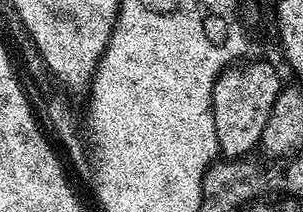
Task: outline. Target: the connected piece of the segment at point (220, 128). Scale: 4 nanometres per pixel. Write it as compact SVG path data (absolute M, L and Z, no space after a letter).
M249 63L223 71L214 83L212 107L218 149L227 159L241 160L250 155L249 151L253 147L255 150L261 144L264 125L268 125L272 105L276 105L276 97L284 86L284 80L278 76L278 71L272 64Z

